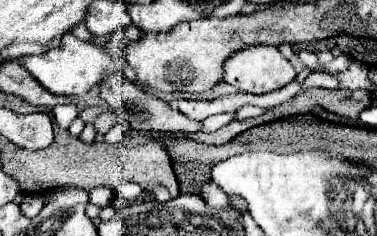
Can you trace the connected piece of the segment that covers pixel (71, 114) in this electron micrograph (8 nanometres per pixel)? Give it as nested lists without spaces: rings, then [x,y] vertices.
[[[55,106],[55,108],[53,108],[53,116],[55,116],[55,122],[57,122],[63,130],[67,130],[69,124],[79,116],[79,112],[77,112],[75,106]]]

